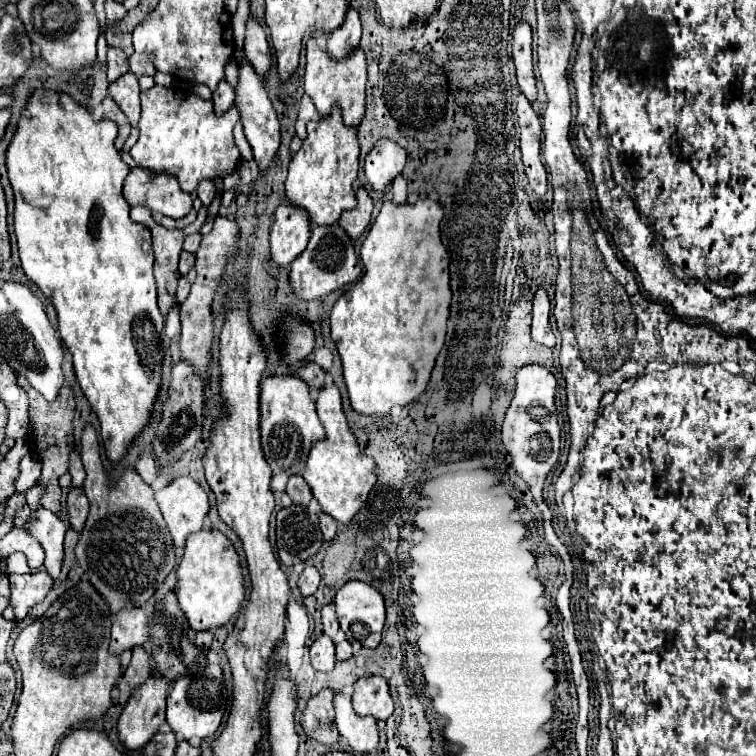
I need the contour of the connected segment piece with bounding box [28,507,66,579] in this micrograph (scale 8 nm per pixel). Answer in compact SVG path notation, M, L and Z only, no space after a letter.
M38 507L36 511L32 511L32 515L28 519L36 519L30 523L30 535L40 543L40 547L44 549L44 567L48 571L50 577L58 579L60 575L60 567L62 567L62 557L64 557L64 533L66 533L66 525L48 509Z

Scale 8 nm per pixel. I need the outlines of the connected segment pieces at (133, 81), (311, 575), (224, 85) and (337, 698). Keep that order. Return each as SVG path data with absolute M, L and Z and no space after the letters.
M134 73L122 75L116 83L110 83L108 93L114 99L114 103L124 111L130 125L136 127L140 119L140 87L136 75Z
M306 565L300 579L298 579L298 589L300 589L300 595L302 597L308 597L308 595L314 595L316 589L318 589L318 583L320 583L320 573L316 567L312 565Z
M220 81L216 93L212 93L212 103L214 103L214 113L222 115L228 111L228 107L232 107L234 103L234 89L228 81Z
M336 693L334 695L334 711L336 711L336 729L348 743L350 751L356 755L364 755L376 749L378 745L378 727L374 717L360 717L352 709L350 695Z

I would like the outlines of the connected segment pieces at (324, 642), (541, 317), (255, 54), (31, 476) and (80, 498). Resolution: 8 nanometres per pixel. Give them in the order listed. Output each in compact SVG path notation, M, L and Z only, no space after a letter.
M328 635L318 637L310 645L310 661L316 671L332 671L336 665L336 655L334 655L334 643Z
M538 289L534 295L534 311L532 311L532 339L546 347L556 345L556 337L550 329L550 299L544 289Z
M248 17L248 21L246 21L244 55L248 57L248 61L252 63L256 73L260 77L264 77L266 71L270 69L272 57L270 57L270 45L266 41L266 33L264 33L262 25L254 17Z
M26 454L20 461L20 475L15 483L17 492L27 492L40 477L42 463L34 454Z
M74 487L68 491L68 497L66 497L66 511L68 511L68 517L70 517L70 527L74 531L82 531L84 529L84 523L86 523L86 517L88 517L88 499L82 491L82 487Z

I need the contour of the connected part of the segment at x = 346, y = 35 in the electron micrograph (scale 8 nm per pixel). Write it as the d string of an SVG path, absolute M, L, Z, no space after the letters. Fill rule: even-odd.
M348 9L346 19L340 25L340 29L336 29L334 33L328 35L328 53L330 53L330 57L342 59L350 51L358 49L360 47L360 35L362 35L360 17L354 9Z

